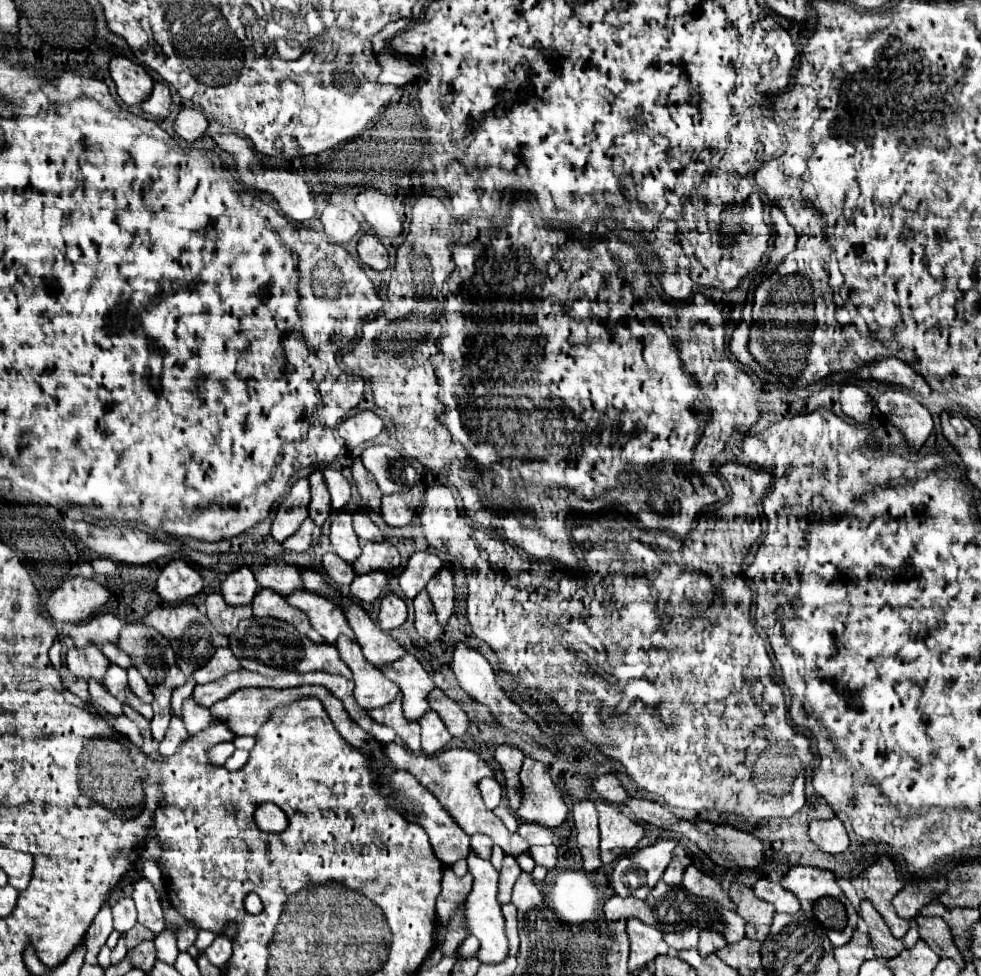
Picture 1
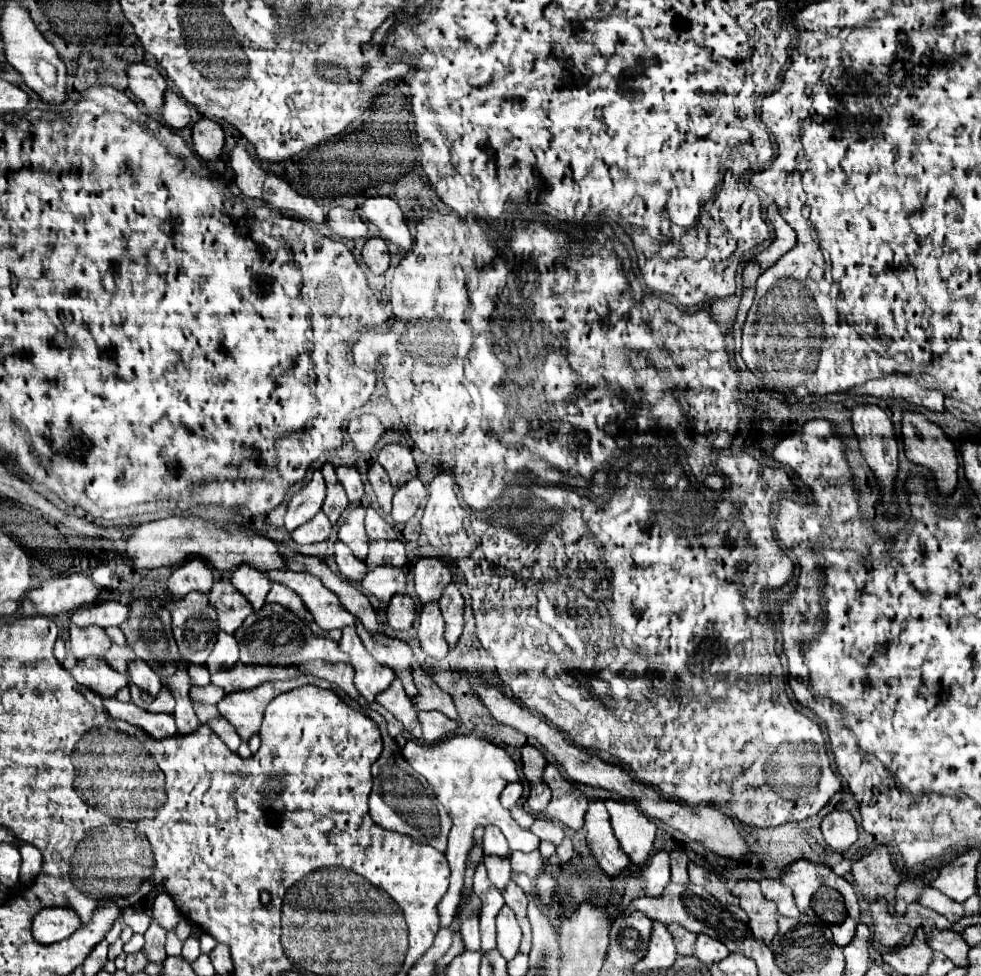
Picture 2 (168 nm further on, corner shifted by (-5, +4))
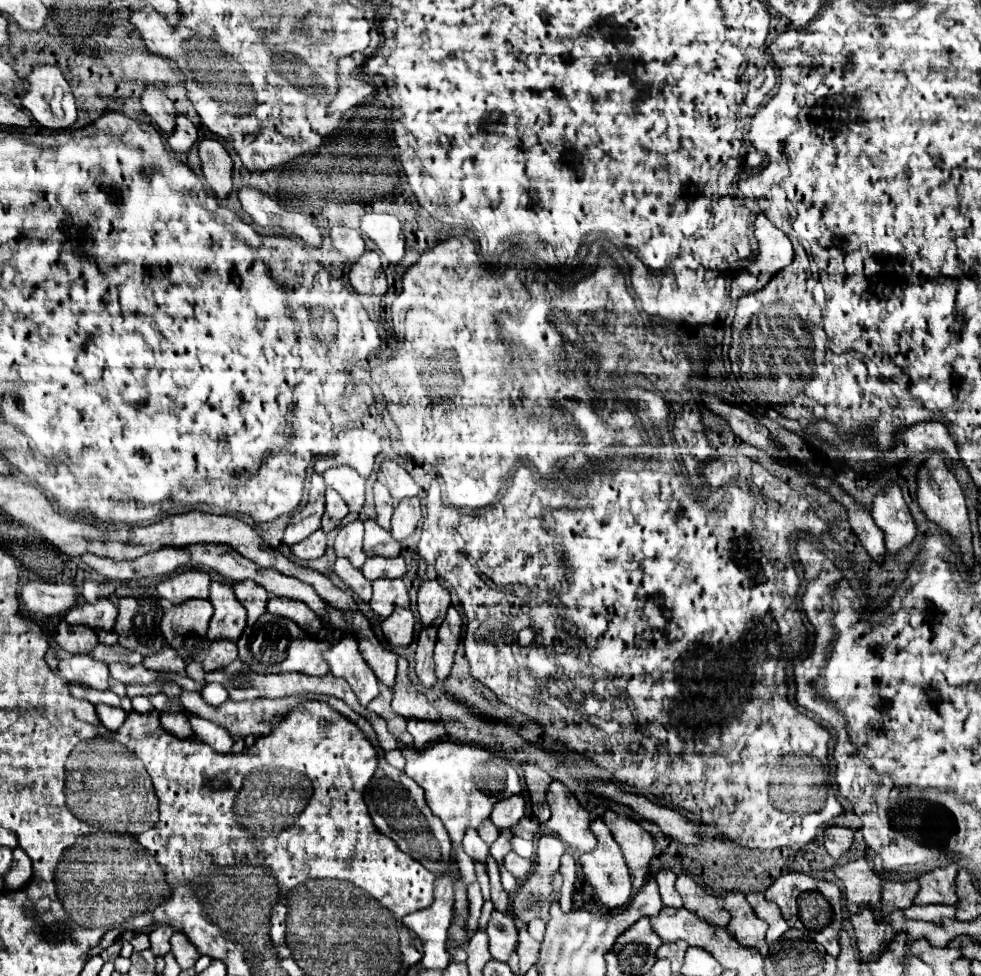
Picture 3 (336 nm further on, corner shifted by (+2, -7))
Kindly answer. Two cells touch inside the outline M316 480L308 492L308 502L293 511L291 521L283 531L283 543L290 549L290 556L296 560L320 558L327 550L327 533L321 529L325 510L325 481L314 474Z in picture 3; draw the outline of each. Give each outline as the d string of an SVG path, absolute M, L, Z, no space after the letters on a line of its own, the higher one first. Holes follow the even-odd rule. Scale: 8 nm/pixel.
M314 474L316 480L308 492L308 502L293 511L291 521L283 531L283 543L288 547L307 539L314 531L321 529L321 519L325 510L325 481Z
M322 529L314 531L307 539L289 546L290 556L301 561L320 558L327 550L327 536L328 534L324 533Z

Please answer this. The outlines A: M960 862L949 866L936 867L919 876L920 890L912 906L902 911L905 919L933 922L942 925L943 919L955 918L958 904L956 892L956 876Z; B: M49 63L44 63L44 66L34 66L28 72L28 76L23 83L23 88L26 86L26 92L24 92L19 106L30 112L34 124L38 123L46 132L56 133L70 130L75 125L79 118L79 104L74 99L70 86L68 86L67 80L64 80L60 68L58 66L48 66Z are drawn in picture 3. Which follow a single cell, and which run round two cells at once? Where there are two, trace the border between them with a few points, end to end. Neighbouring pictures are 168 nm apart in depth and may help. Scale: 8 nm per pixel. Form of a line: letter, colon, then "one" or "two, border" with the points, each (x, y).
A: two, border (914, 903), (944, 903), (954, 906)
B: one

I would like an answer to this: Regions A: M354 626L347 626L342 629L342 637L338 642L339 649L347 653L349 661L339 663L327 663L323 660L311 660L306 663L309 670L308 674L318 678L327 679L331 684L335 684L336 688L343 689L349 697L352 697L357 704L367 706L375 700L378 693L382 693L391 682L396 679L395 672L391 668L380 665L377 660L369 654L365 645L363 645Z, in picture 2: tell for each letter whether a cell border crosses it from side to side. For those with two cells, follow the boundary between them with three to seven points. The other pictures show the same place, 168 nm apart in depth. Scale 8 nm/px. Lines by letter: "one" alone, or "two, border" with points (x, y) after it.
A: two, border (350, 661), (351, 667), (354, 670), (354, 686), (367, 703)

